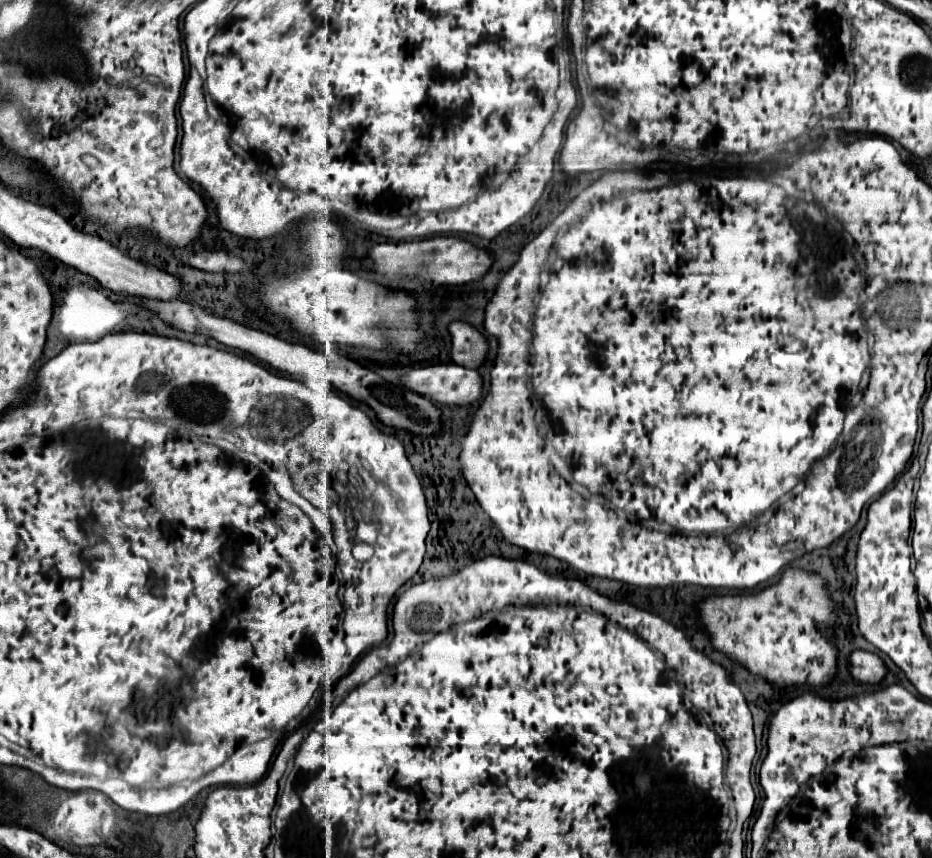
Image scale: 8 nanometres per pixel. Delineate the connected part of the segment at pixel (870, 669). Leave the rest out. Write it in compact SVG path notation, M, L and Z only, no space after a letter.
M857 650L849 656L849 670L857 680L865 684L879 684L887 674L887 666L883 664L883 660L877 654L863 650Z

